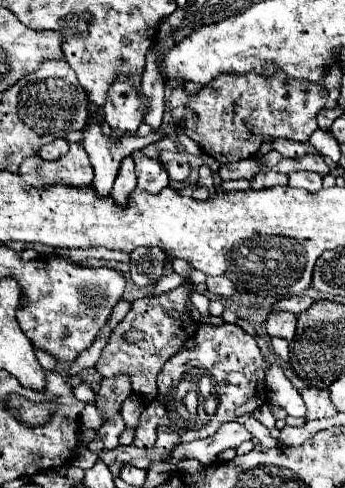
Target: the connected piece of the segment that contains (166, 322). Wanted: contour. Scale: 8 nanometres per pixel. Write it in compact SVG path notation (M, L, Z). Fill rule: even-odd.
M174 260L172 268L174 268L176 274L184 276L186 282L182 286L158 296L158 298L140 298L140 300L132 302L130 312L114 328L114 334L110 336L108 344L104 346L104 350L100 354L100 360L94 366L102 378L114 378L114 376L120 376L120 374L130 376L132 392L138 394L144 402L154 400L154 396L156 396L156 374L170 360L170 356L184 350L184 344L190 338L194 338L194 334L198 330L198 324L190 316L190 304L188 304L188 294L192 290L190 272L194 268L190 268L186 264L186 260ZM128 328L140 330L144 334L144 338L140 342L124 340L122 334L128 332Z

